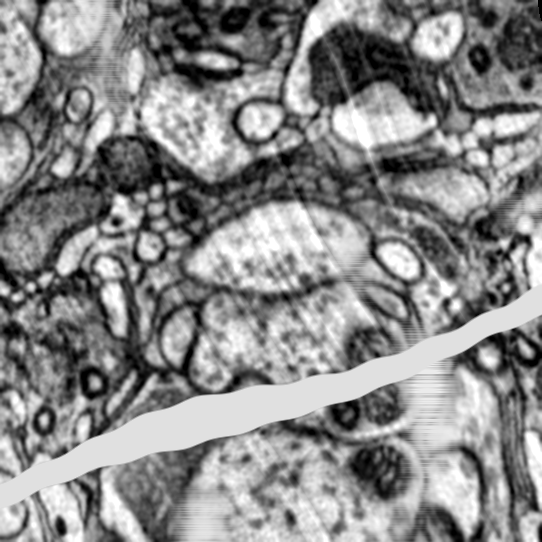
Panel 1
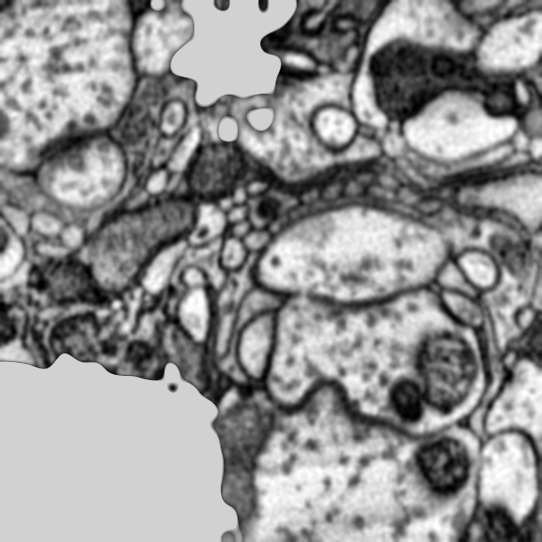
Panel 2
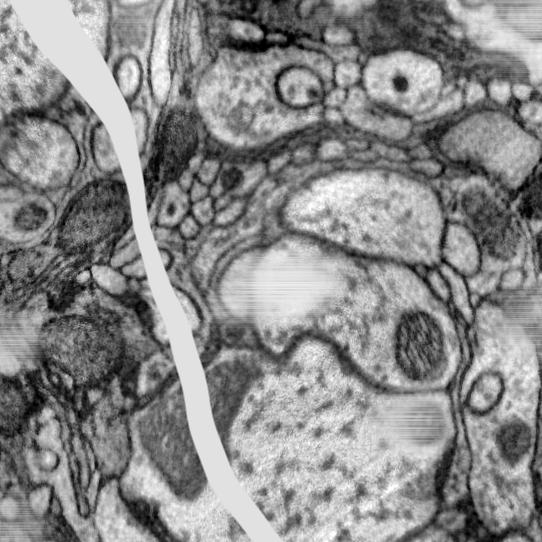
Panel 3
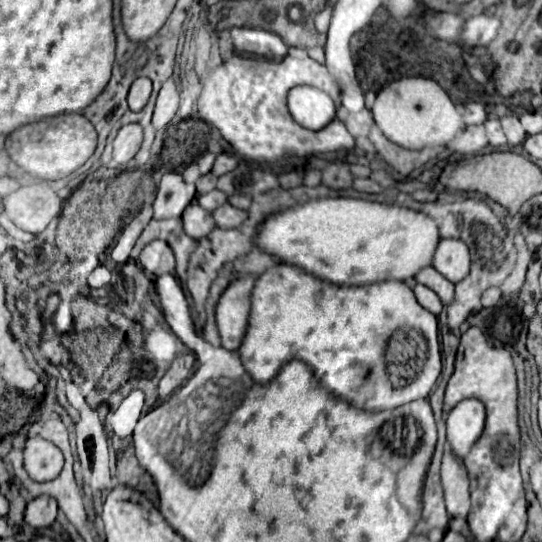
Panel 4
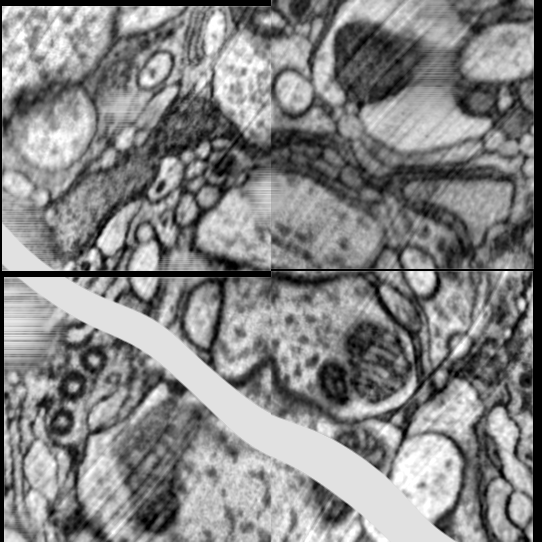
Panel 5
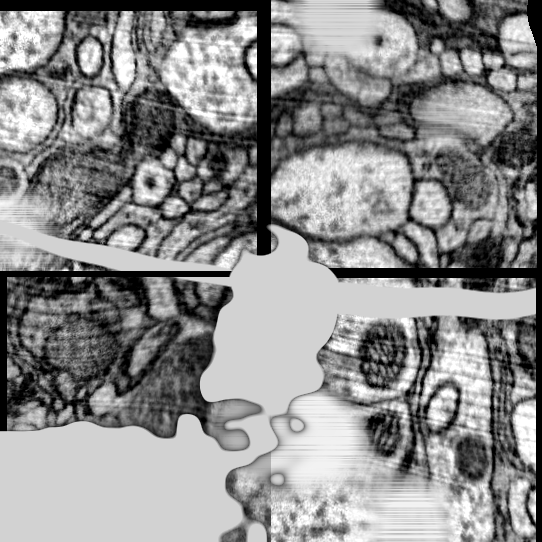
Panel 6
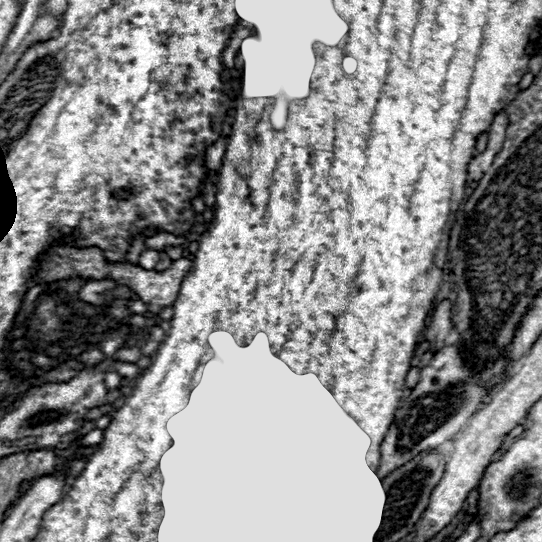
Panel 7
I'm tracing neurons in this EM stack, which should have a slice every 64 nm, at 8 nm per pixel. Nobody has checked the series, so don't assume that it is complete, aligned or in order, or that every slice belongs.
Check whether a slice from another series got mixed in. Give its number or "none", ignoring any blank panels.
7

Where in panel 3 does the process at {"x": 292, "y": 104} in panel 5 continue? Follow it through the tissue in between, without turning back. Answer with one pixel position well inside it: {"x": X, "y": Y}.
{"x": 298, "y": 85}

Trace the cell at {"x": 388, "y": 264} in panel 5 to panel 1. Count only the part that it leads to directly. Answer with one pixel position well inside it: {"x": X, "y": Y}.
{"x": 372, "y": 271}

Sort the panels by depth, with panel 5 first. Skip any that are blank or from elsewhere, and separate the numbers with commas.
5, 2, 1, 4, 6, 3

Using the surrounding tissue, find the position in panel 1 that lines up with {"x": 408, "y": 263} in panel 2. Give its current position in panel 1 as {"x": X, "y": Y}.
{"x": 321, "y": 252}

